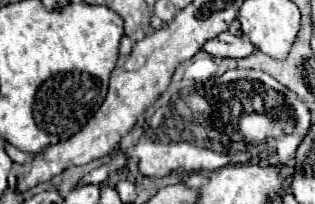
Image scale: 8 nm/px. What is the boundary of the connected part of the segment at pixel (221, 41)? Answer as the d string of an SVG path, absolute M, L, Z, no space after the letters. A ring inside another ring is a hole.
M229 31L217 35L215 39L207 41L203 49L213 55L213 57L233 57L233 59L243 59L255 51L253 43L249 43L243 37L235 37Z

